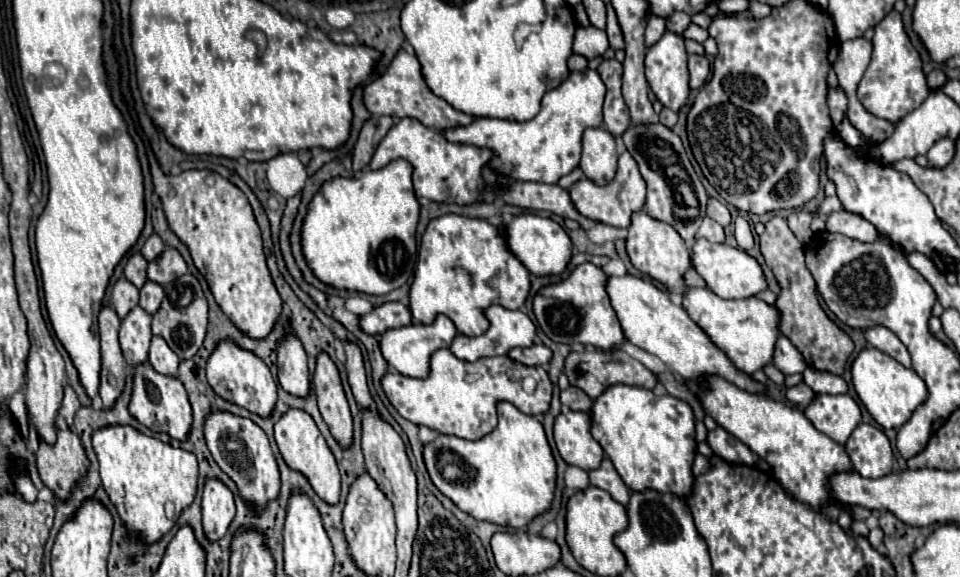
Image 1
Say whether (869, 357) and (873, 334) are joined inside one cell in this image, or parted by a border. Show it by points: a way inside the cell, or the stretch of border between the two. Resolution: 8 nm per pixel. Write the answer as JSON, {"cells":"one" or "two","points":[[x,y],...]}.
{"cells":"two","points":[[867,345],[878,348],[884,354],[894,358],[896,362],[902,364],[902,366],[912,369]]}

